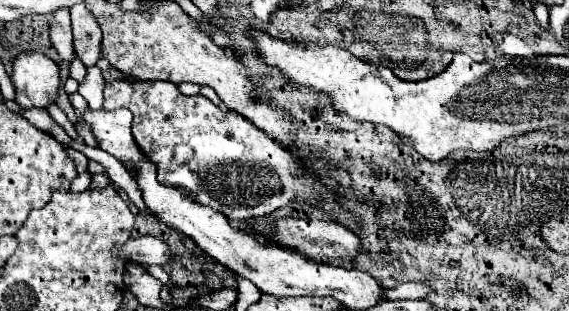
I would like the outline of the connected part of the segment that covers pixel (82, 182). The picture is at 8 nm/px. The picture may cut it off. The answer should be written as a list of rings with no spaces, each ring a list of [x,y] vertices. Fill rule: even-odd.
[[[82,173],[82,175],[78,175],[70,186],[70,191],[72,192],[82,192],[89,188],[92,181],[92,176],[90,173]]]

